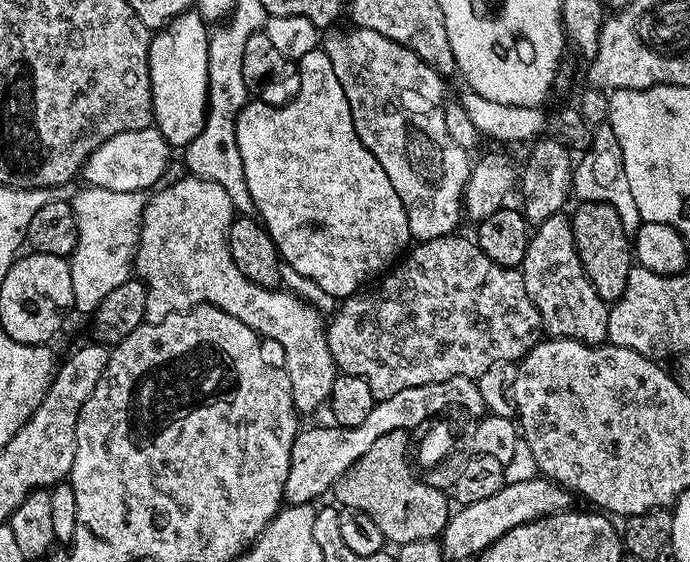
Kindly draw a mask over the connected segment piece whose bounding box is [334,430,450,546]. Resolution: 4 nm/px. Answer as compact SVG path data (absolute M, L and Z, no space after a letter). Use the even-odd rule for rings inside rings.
M402 430L382 434L382 438L378 438L378 442L374 442L354 466L346 469L334 485L335 503L370 514L378 530L382 530L385 541L393 546L437 539L450 517L450 500L448 496L444 497L443 490L419 480L412 473L408 465L408 438L409 433Z

